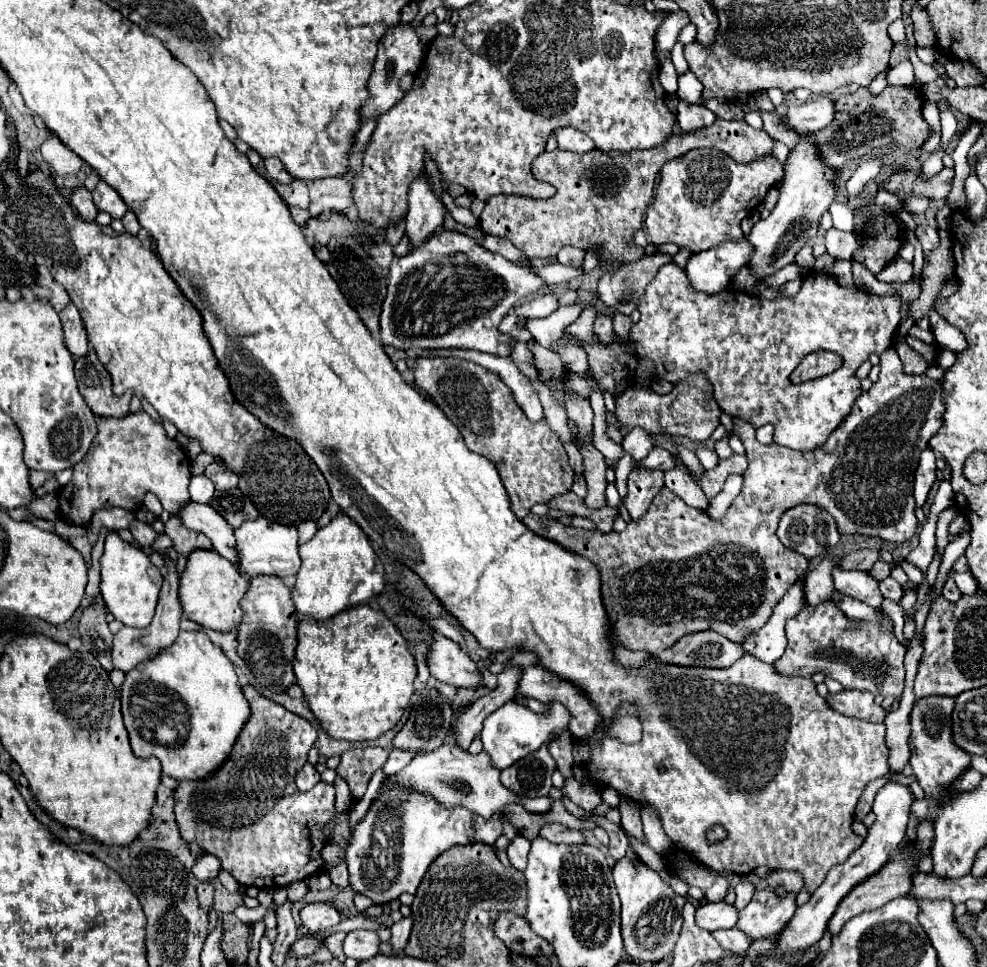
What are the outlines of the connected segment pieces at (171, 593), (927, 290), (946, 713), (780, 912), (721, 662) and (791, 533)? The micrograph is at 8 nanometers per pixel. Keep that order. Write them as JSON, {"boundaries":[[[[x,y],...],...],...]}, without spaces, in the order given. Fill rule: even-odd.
{"boundaries":[[[[164,556],[164,568],[168,572],[164,574],[164,584],[162,584],[162,590],[160,590],[156,614],[154,614],[152,624],[148,626],[148,632],[146,630],[134,630],[132,628],[132,634],[116,634],[114,636],[112,662],[114,662],[114,668],[118,668],[122,672],[130,672],[138,664],[152,660],[162,650],[170,648],[174,644],[174,640],[178,638],[180,618],[182,618],[182,606],[180,606],[180,600],[178,600],[178,572],[176,572],[176,564],[168,556]]],[[[940,230],[940,244],[924,256],[922,268],[922,286],[920,296],[912,304],[912,318],[914,324],[928,316],[930,306],[938,298],[940,290],[948,280],[954,278],[954,258],[952,258],[952,238],[944,230]]],[[[926,696],[922,700],[916,700],[910,712],[910,742],[912,742],[912,756],[910,756],[910,766],[914,776],[918,778],[918,784],[924,788],[926,798],[920,802],[912,804],[912,812],[918,816],[918,820],[932,818],[936,820],[936,812],[940,810],[940,802],[936,800],[938,794],[948,788],[950,782],[954,782],[968,766],[970,758],[966,752],[960,752],[960,748],[952,740],[952,708],[954,708],[954,698],[948,696]]],[[[766,886],[756,892],[746,908],[738,914],[738,928],[746,932],[750,938],[766,938],[780,928],[794,916],[796,910],[796,894],[786,892],[784,896],[776,894],[774,886]]],[[[698,632],[692,636],[684,636],[680,644],[658,652],[656,660],[664,664],[678,666],[702,666],[702,668],[728,668],[732,666],[744,652],[740,652],[740,644],[714,634],[714,632]]],[[[796,506],[780,520],[776,536],[784,548],[802,556],[816,558],[834,548],[840,540],[836,522],[816,506]]]]}

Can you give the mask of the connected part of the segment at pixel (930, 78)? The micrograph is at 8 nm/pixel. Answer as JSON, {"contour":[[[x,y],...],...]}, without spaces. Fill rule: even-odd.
{"contour":[[[910,48],[908,54],[910,54],[910,62],[912,62],[912,66],[914,66],[914,74],[916,74],[918,80],[922,80],[924,84],[928,84],[928,82],[934,82],[934,80],[938,78],[936,68],[928,68],[926,64],[922,64],[922,62],[916,58],[916,48]]]}

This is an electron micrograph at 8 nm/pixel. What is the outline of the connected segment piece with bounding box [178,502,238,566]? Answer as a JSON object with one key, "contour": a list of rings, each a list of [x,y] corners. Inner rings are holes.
{"contour":[[[190,502],[180,510],[178,516],[182,518],[186,528],[194,528],[196,532],[206,534],[212,540],[214,550],[226,560],[230,560],[234,566],[238,566],[234,530],[226,520],[222,520],[220,514],[216,514],[208,504]]]}

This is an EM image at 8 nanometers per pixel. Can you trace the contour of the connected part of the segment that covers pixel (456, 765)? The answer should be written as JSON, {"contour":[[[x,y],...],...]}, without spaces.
{"contour":[[[444,742],[440,748],[432,752],[418,754],[416,760],[408,764],[408,768],[386,778],[384,782],[398,782],[404,786],[422,788],[422,792],[432,792],[448,808],[454,808],[456,804],[464,804],[468,810],[480,816],[490,816],[492,812],[502,810],[506,804],[514,804],[514,802],[516,804],[520,802],[524,808],[528,808],[528,812],[534,812],[534,814],[542,814],[550,810],[550,798],[520,798],[508,788],[504,788],[498,776],[500,776],[500,770],[492,766],[492,760],[486,752],[480,752],[474,756],[452,742]]]}

